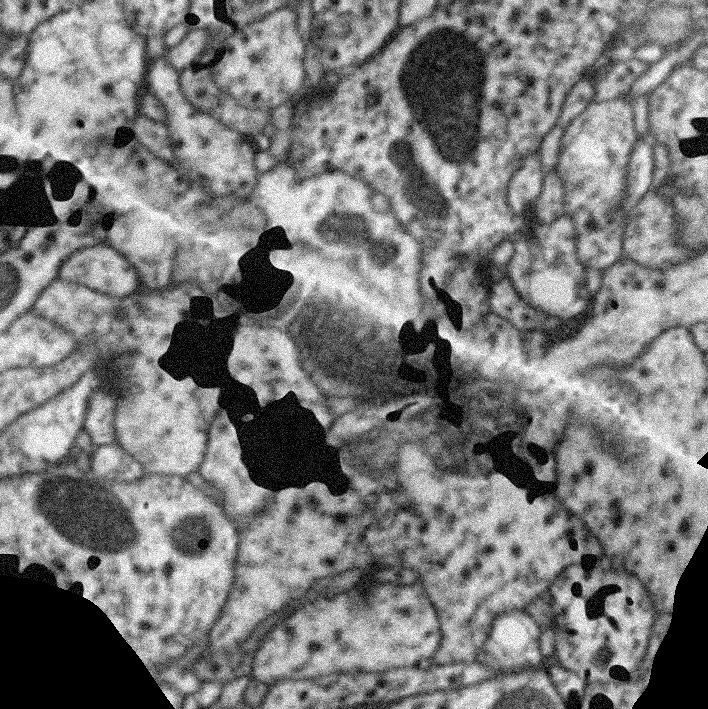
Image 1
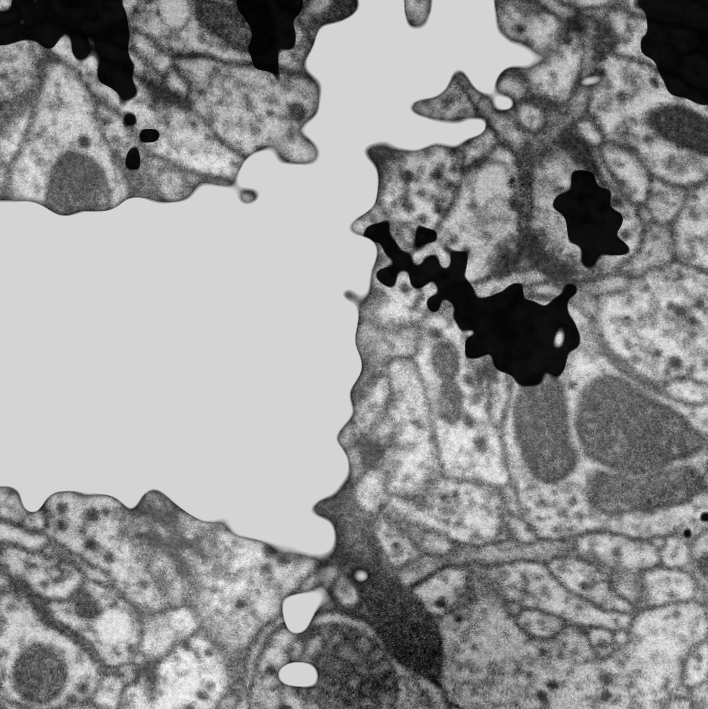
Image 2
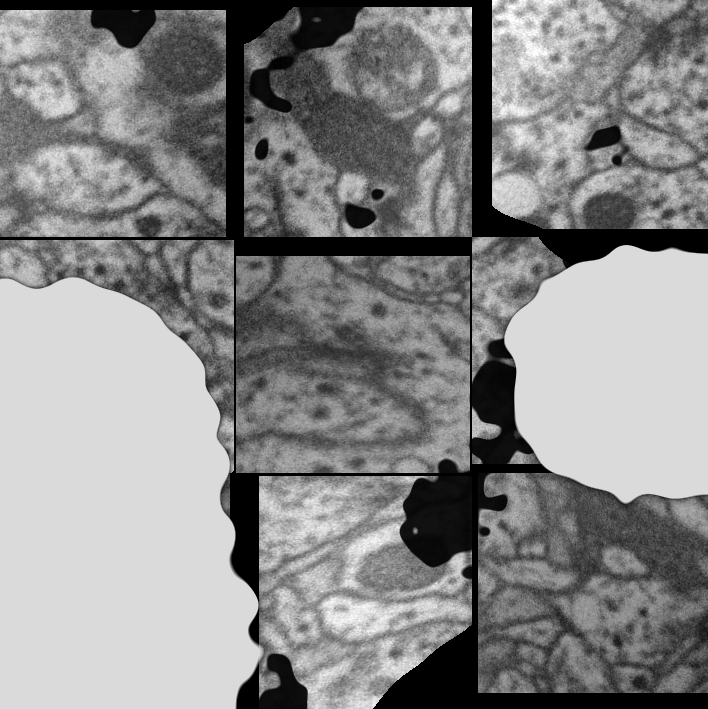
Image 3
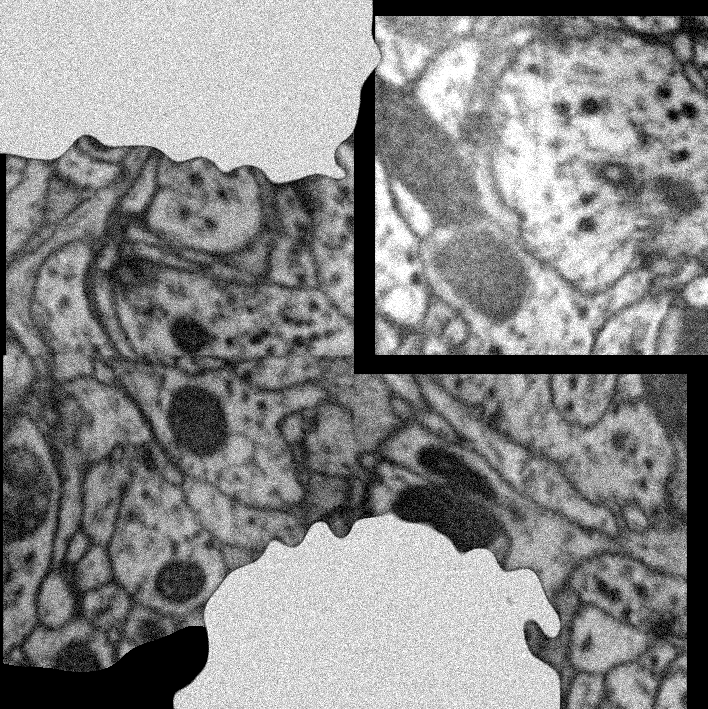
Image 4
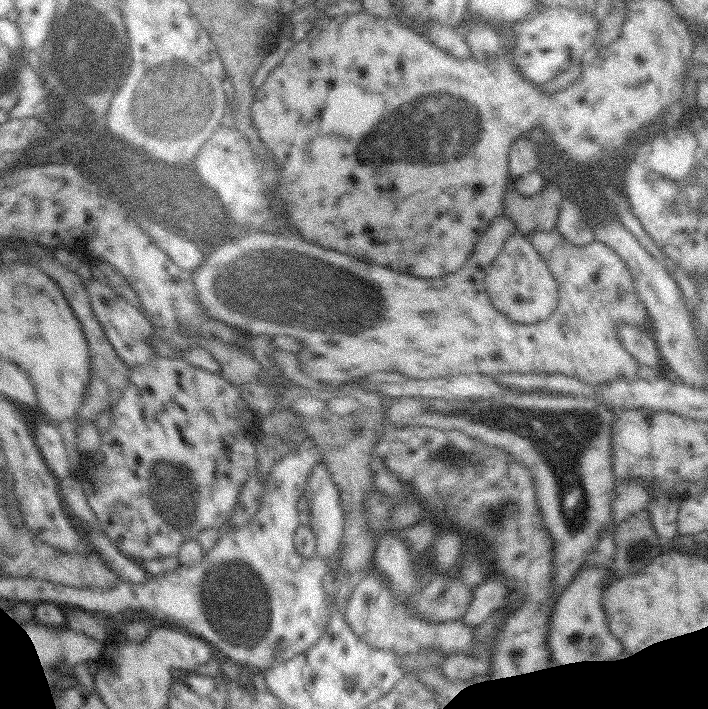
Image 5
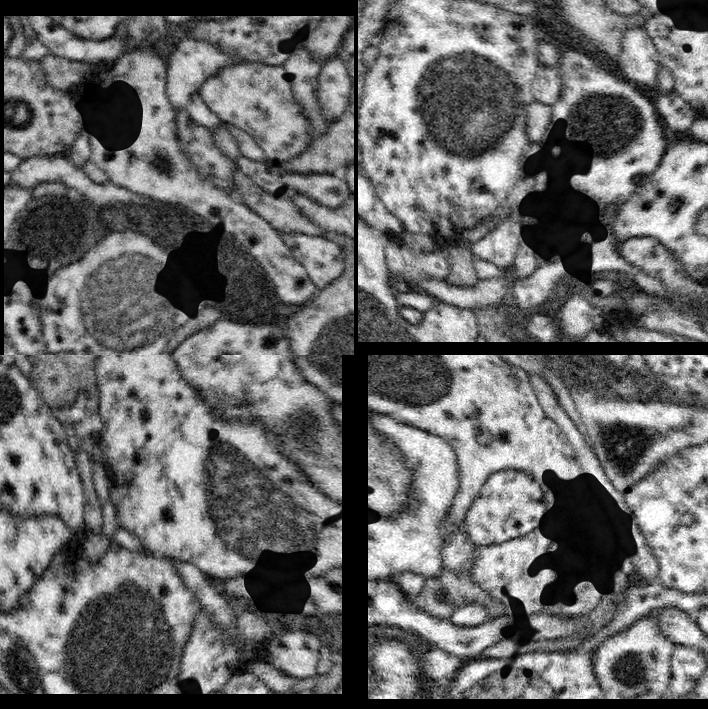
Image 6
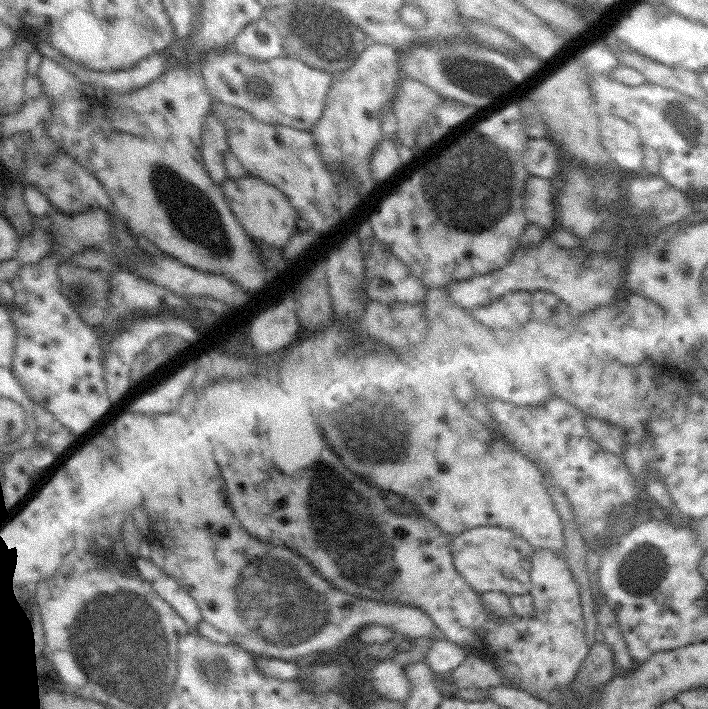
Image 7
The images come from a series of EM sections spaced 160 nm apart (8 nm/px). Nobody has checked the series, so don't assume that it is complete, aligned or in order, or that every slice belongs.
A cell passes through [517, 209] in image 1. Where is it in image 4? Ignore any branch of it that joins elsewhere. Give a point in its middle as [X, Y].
[599, 642]

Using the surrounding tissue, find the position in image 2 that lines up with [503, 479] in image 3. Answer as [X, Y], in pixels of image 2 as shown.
[361, 450]

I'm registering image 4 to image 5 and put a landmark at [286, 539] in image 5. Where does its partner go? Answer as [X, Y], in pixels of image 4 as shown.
[270, 419]

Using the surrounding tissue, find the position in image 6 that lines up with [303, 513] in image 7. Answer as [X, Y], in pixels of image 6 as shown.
[267, 419]

